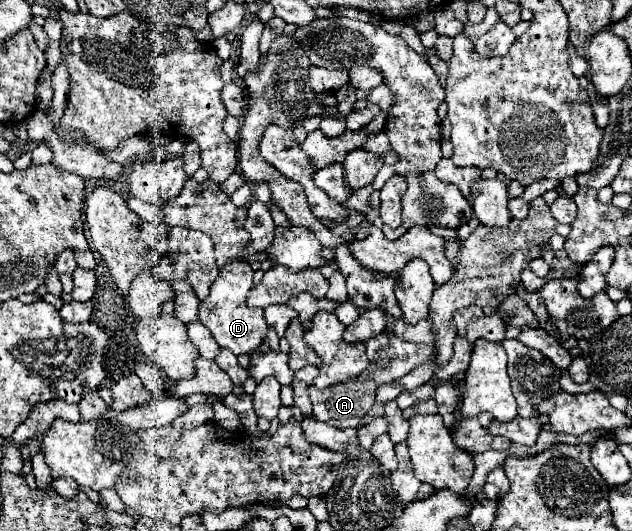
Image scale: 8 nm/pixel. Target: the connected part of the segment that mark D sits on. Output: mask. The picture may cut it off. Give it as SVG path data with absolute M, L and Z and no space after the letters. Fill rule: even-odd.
M240 260L230 262L224 268L220 268L218 278L210 286L208 298L204 298L198 308L198 318L202 324L208 326L214 340L222 348L232 350L236 356L254 352L268 334L264 310L248 308L248 304L246 304L246 294L250 288L252 288L252 266L248 262L240 262Z

